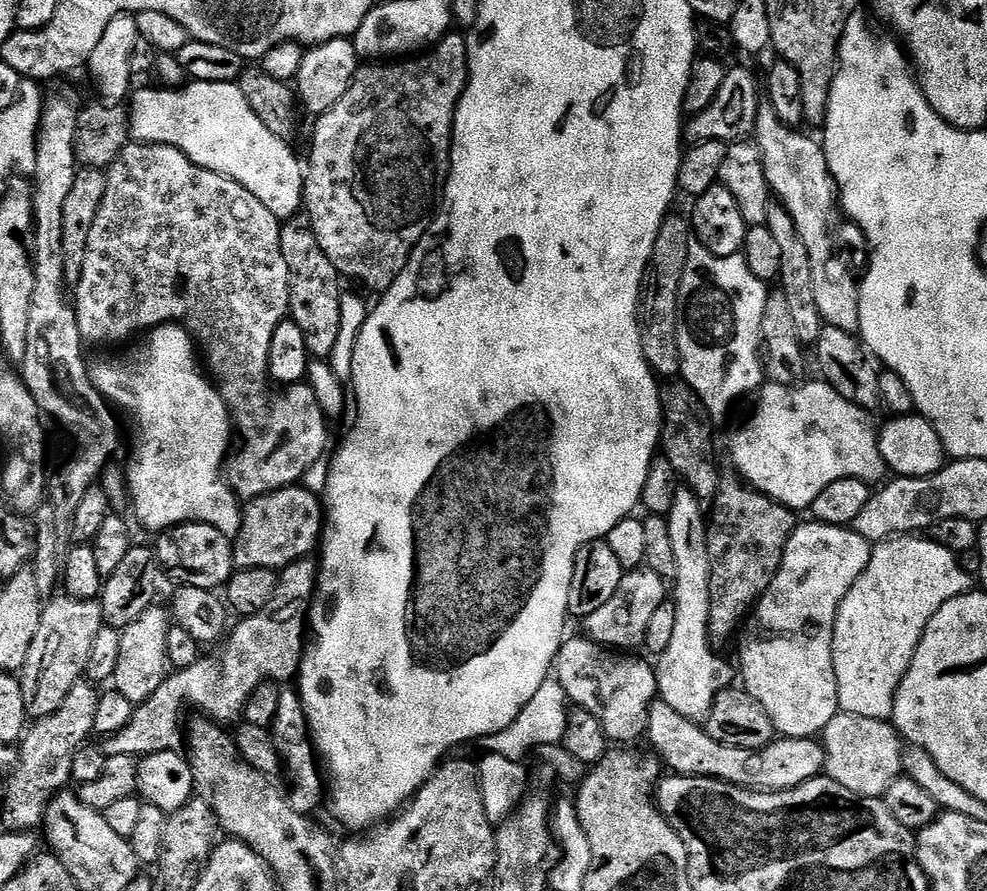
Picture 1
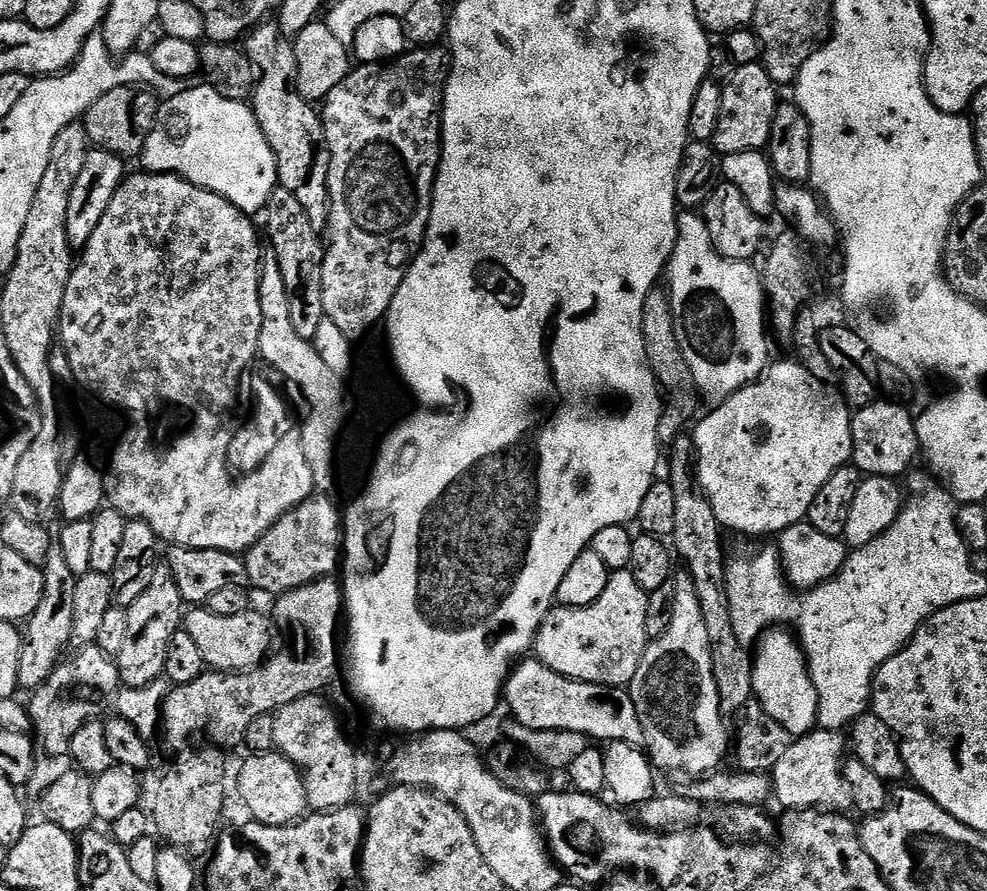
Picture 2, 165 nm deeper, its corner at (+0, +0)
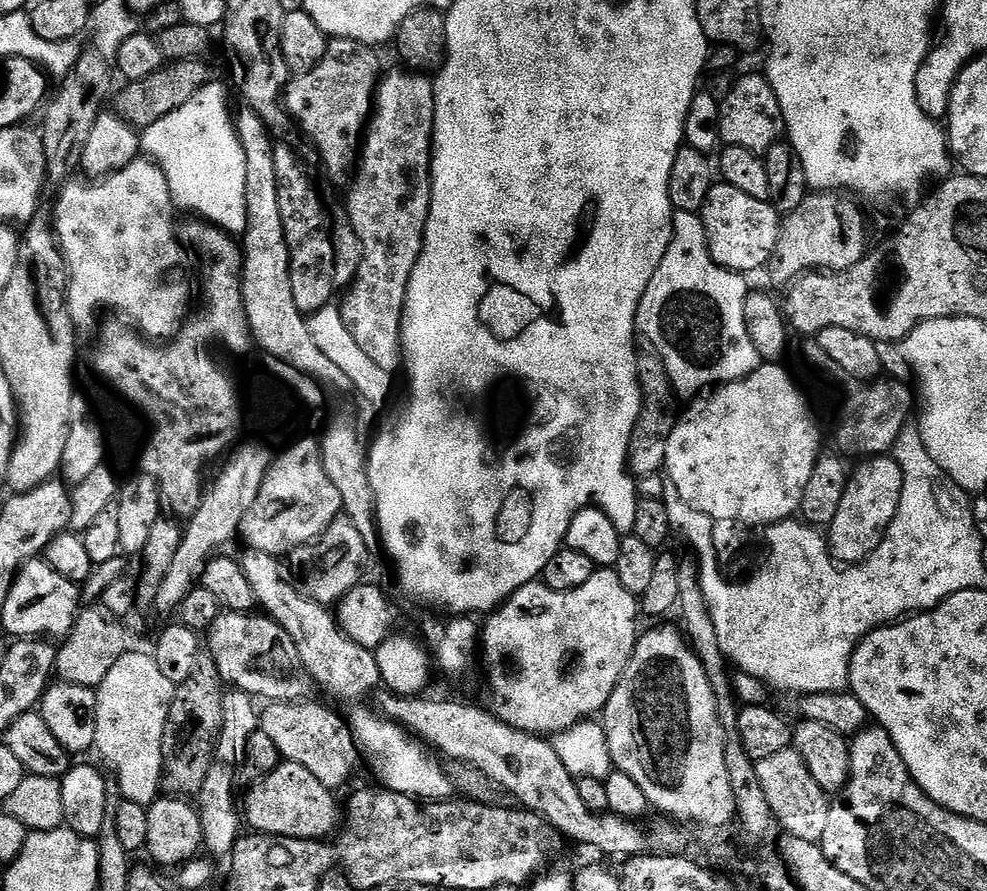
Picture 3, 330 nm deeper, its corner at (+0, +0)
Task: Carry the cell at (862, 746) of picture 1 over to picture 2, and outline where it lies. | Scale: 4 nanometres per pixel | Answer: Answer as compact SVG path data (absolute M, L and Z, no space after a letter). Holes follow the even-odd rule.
M817 730L793 739L786 754L782 754L770 773L775 799L780 799L785 809L844 810L844 807L849 807L848 785L844 782L846 740L842 737L840 732Z

